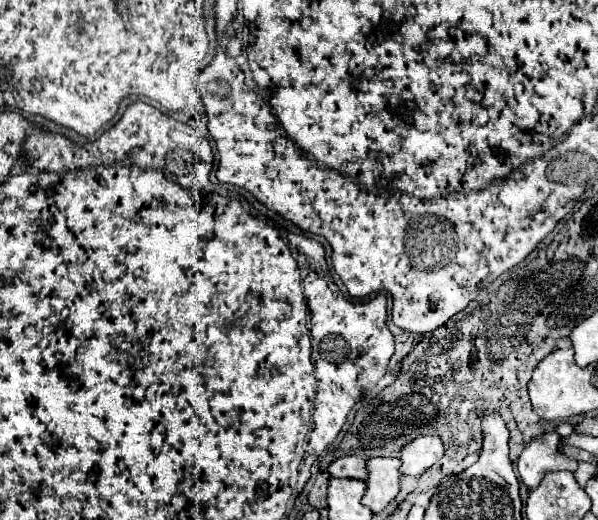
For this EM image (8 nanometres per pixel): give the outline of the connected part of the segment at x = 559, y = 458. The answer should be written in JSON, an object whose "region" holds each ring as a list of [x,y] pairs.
{"region":[[[549,432],[531,440],[525,446],[523,454],[517,460],[517,472],[527,490],[537,488],[543,476],[553,470],[569,470],[569,472],[577,470],[577,462],[563,456],[557,444],[559,436],[555,432]]]}

